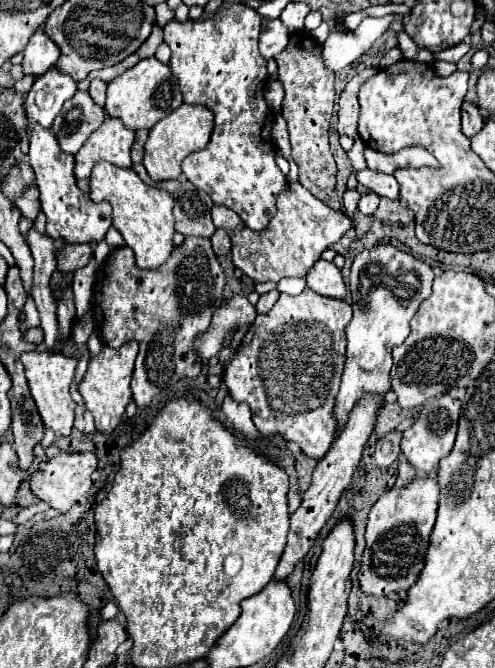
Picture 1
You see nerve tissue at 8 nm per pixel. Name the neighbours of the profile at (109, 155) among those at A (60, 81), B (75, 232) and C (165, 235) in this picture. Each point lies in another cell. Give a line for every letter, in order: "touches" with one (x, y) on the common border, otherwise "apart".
A: apart
B: touches (73, 168)
C: touches (107, 162)

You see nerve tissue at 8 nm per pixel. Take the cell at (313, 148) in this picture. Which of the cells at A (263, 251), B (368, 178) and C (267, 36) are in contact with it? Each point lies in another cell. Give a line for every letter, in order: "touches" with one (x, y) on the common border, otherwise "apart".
A: touches (310, 192)
B: apart
C: touches (285, 46)

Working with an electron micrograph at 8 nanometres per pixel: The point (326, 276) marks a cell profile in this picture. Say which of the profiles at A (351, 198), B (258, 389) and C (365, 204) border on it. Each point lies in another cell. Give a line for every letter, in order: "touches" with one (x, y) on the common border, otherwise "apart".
A: apart
B: touches (323, 295)
C: apart

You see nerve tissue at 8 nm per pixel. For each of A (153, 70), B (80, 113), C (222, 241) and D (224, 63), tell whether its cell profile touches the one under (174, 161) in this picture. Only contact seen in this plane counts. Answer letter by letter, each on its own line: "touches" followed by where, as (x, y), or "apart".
A: touches (166, 116)
B: apart
C: apart
D: touches (209, 137)

